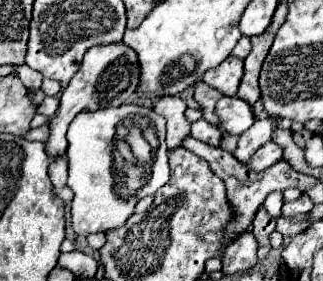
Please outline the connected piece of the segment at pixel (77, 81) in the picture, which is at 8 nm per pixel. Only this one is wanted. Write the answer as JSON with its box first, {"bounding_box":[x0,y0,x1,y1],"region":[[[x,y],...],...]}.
{"bounding_box":[45,42,139,158],"region":[[[123,42],[89,48],[83,58],[81,70],[71,78],[69,86],[63,90],[55,116],[47,120],[47,126],[49,126],[49,138],[45,142],[47,154],[55,158],[57,154],[65,156],[65,150],[67,150],[65,132],[77,114],[85,110],[93,112],[107,106],[121,106],[135,92],[137,84],[139,84],[139,62],[137,62],[137,54],[131,48],[127,48]]]}

